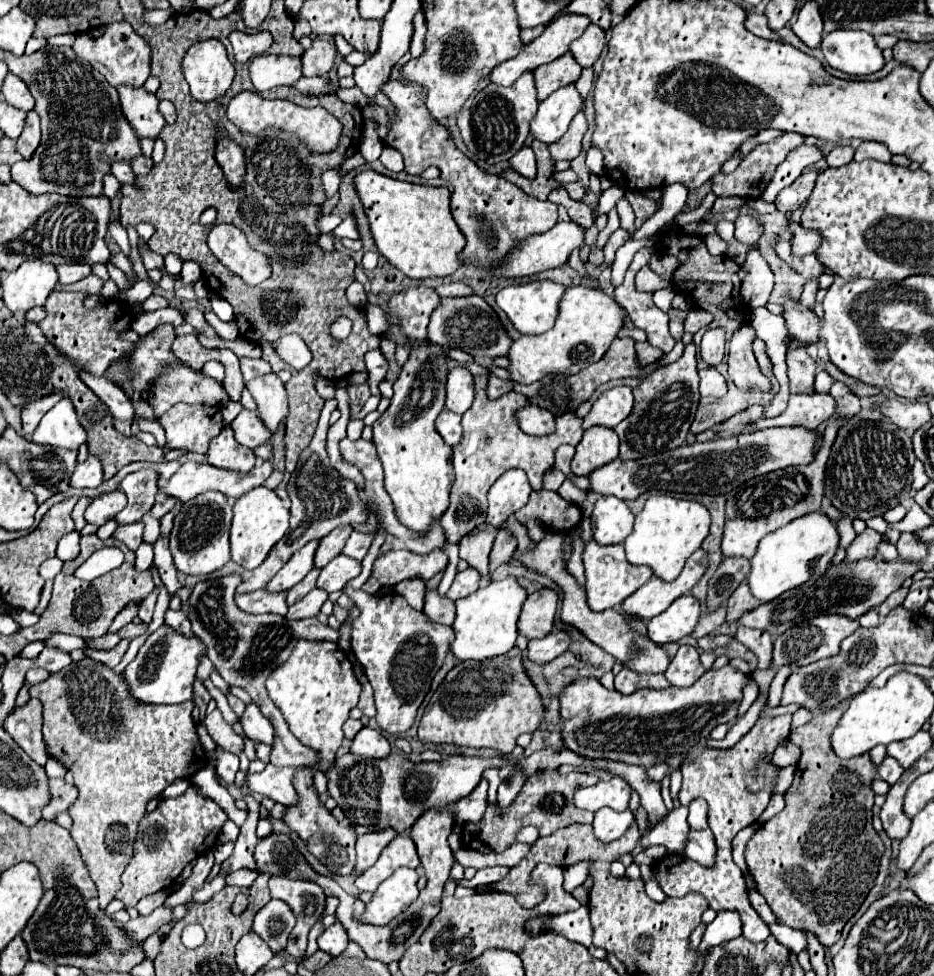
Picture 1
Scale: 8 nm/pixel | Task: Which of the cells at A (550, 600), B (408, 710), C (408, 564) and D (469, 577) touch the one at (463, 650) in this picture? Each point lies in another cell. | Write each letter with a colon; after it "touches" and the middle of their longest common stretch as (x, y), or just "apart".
A: touches (519, 616)
B: touches (450, 640)
C: apart
D: touches (467, 595)

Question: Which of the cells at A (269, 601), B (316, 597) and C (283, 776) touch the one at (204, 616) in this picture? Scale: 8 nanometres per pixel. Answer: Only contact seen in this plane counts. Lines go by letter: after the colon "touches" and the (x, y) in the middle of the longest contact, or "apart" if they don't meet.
A: touches (253, 613)
B: touches (299, 619)
C: touches (282, 765)

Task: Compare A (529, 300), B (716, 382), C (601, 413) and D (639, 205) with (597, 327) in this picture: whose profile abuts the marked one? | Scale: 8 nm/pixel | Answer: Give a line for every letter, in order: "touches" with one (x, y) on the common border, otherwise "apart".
A: touches (553, 322)
B: apart
C: apart
D: apart

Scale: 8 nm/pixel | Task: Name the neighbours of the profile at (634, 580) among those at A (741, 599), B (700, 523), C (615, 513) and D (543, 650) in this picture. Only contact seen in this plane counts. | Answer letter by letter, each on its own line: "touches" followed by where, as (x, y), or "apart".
A: apart
B: touches (636, 566)
C: touches (606, 545)
D: apart

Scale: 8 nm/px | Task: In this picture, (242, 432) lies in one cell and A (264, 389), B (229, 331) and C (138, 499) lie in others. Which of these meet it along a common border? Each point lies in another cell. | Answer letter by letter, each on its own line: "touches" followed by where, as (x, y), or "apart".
A: touches (262, 423)
B: apart
C: apart

